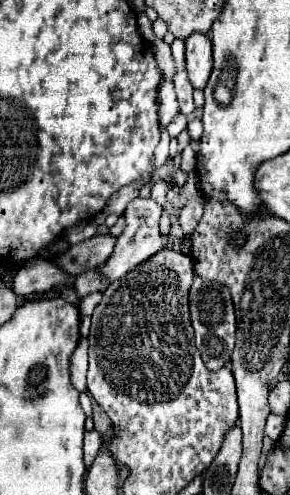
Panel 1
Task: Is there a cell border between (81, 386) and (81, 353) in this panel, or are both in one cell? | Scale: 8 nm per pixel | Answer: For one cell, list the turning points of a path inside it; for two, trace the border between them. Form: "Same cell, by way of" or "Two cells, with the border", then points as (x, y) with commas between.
Same cell, by way of (81, 370)

